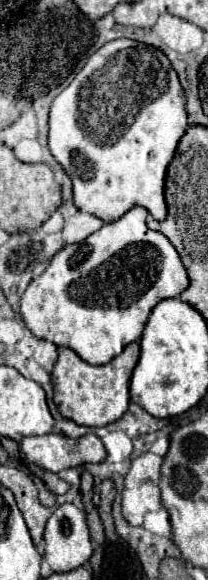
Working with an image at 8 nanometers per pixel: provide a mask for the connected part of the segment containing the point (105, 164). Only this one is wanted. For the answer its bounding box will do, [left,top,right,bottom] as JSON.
[49,38,189,222]

